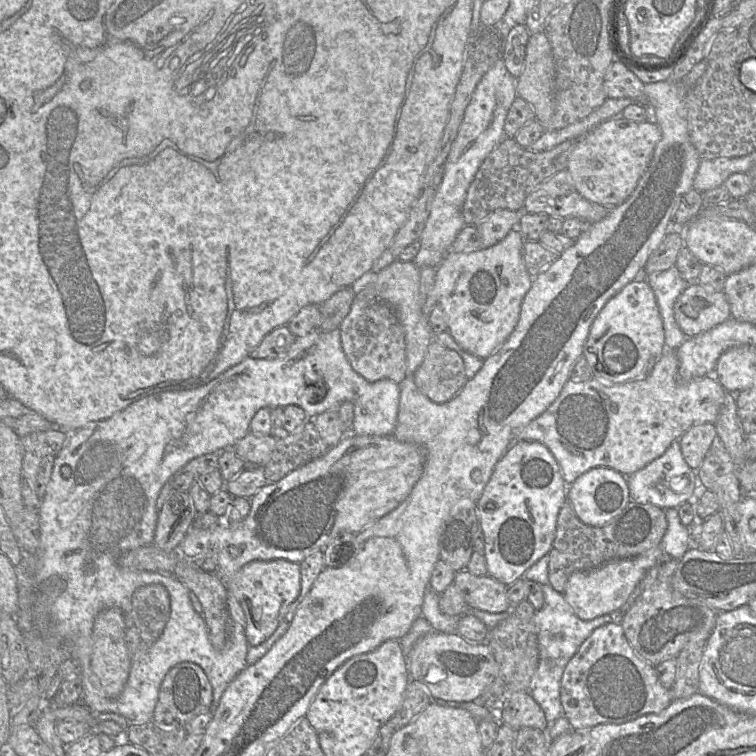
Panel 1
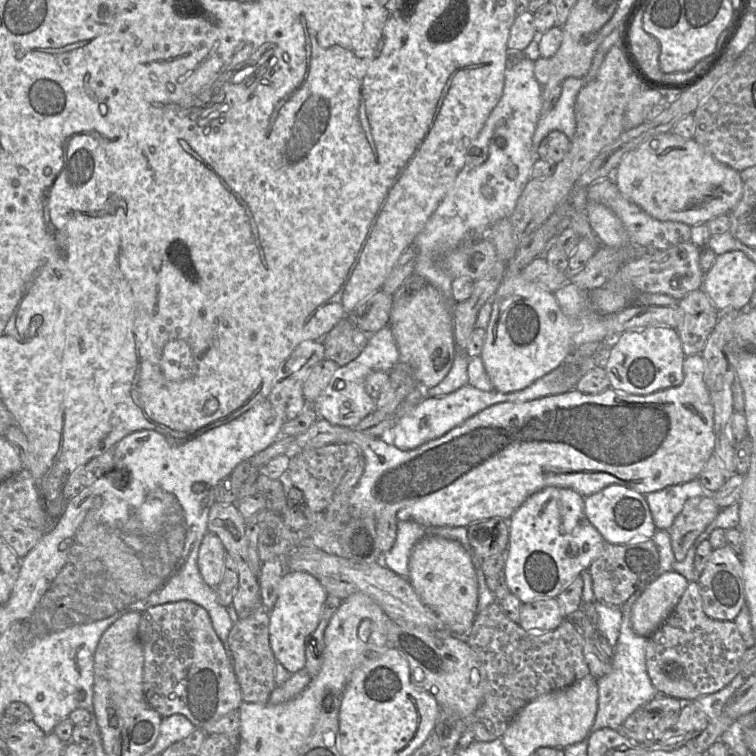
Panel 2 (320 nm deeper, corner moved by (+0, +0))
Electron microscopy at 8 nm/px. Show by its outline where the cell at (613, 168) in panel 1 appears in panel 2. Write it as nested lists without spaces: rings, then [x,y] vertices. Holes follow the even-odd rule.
[[[672,132],[653,135],[628,152],[616,167],[612,180],[626,198],[653,218],[682,222],[691,227],[729,214],[741,200],[744,185],[739,171],[718,162],[694,139],[684,139]]]

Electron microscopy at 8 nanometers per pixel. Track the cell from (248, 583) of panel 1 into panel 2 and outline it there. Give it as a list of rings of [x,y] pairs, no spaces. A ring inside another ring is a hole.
[[[286,572],[280,581],[277,602],[269,611],[269,640],[276,660],[291,674],[306,666],[305,641],[319,625],[327,595],[319,580],[307,572]]]

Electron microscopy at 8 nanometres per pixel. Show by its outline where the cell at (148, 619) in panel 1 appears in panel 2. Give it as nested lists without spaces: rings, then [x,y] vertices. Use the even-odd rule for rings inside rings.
[[[188,600],[150,607],[141,613],[138,637],[144,653],[143,692],[148,704],[162,718],[180,714],[201,729],[205,725],[212,725],[232,711],[238,711],[243,698],[232,660],[203,607]]]

